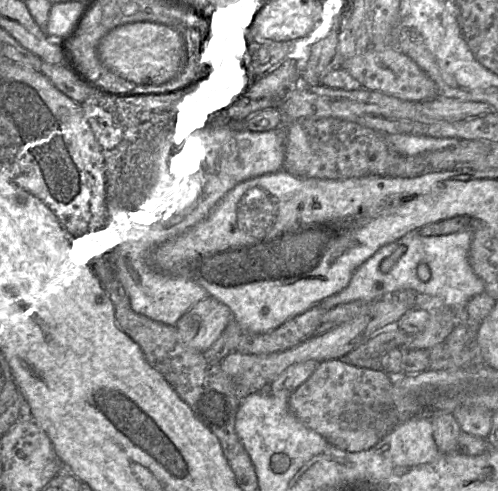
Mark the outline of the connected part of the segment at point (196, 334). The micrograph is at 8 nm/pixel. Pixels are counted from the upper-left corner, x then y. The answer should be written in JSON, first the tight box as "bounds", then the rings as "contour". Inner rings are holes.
{"bounds":[175,297,230,351],"contour":[[[206,297],[188,309],[175,327],[188,347],[204,351],[220,336],[230,319],[228,306],[213,297]]]}

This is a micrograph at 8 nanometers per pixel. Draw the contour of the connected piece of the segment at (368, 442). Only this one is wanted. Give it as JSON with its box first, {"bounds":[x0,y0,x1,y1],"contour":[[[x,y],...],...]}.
{"bounds":[288,359,396,452],"contour":[[[328,359],[319,362],[312,375],[290,393],[288,406],[301,422],[332,445],[358,452],[376,445],[396,425],[392,397],[393,381],[384,370]]]}

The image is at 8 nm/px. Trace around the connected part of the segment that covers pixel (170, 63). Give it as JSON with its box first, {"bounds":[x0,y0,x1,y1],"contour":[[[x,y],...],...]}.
{"bounds":[99,25,201,89],"contour":[[[135,25],[110,34],[99,47],[101,62],[109,70],[137,85],[165,85],[165,89],[190,86],[201,74],[199,58],[189,52],[184,38],[175,31],[157,25]]]}

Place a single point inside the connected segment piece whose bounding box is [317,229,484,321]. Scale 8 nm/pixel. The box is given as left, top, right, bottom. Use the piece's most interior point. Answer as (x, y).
(438, 266)

